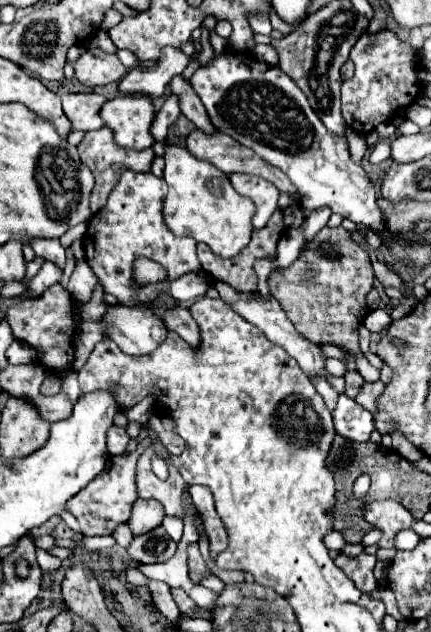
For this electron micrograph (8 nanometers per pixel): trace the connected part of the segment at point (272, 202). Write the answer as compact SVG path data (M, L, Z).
M229 176L233 188L241 194L241 196L247 196L255 202L257 206L257 214L253 216L253 226L255 228L263 228L269 218L273 216L273 212L279 208L277 200L279 200L279 190L263 180L261 176Z

